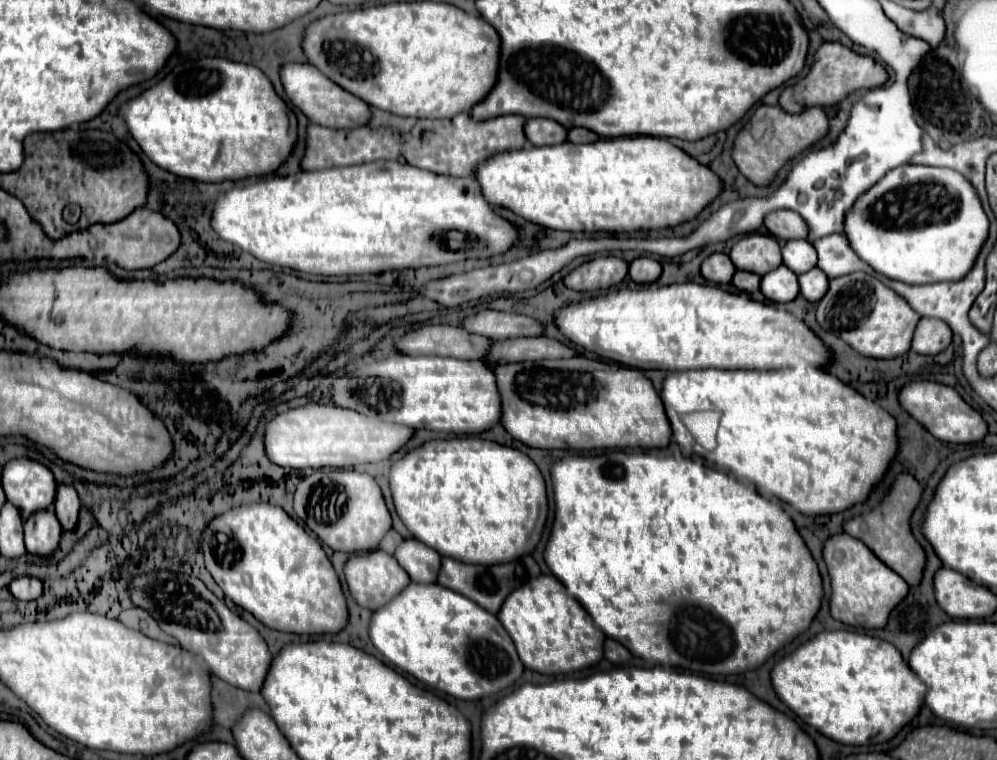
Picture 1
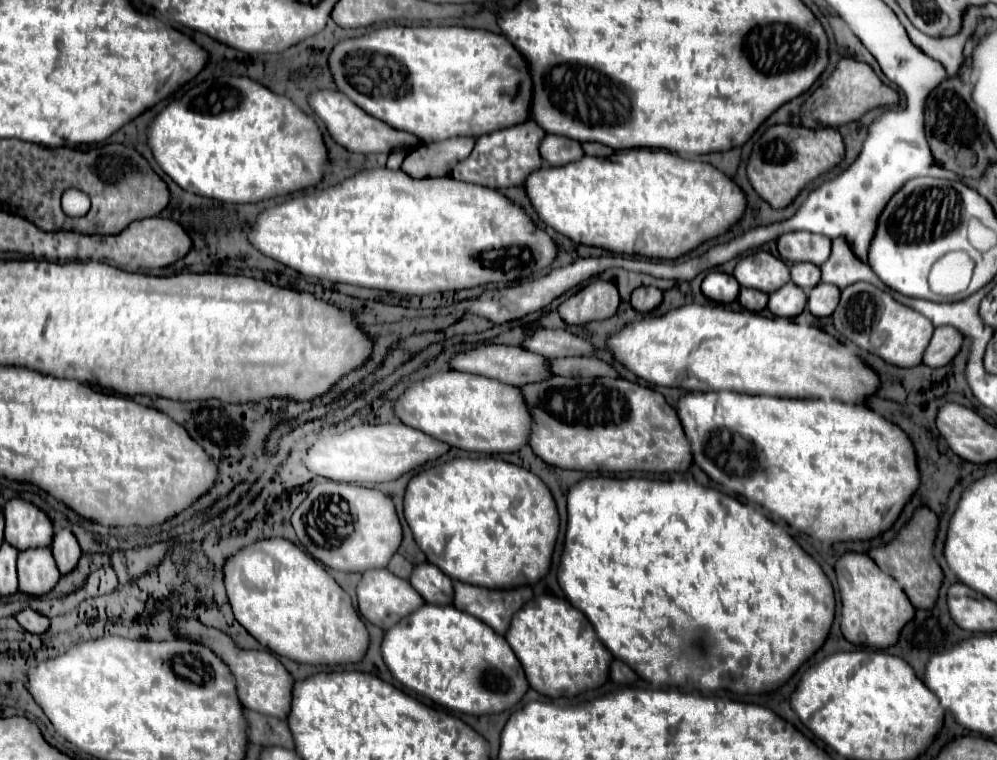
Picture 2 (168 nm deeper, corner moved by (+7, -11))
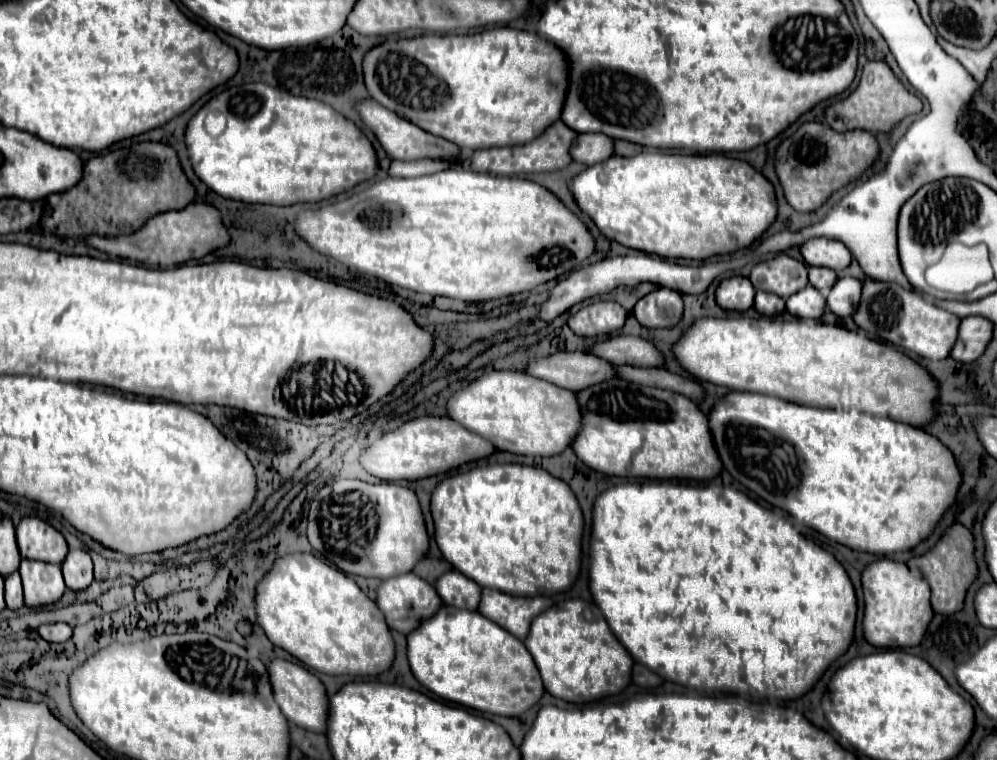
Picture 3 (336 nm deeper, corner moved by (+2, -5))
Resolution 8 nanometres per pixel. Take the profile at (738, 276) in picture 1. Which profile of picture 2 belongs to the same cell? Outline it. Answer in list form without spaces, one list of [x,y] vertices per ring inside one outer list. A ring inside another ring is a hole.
[[[741,288],[741,292],[739,292],[739,304],[741,304],[745,310],[761,312],[761,310],[767,308],[767,302],[769,302],[769,296],[767,296],[765,292],[749,290],[749,288]]]

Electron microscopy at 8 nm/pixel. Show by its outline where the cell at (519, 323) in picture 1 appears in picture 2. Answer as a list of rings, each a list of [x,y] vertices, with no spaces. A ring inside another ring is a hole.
[[[537,330],[523,344],[527,350],[547,358],[595,356],[595,346],[567,330]]]

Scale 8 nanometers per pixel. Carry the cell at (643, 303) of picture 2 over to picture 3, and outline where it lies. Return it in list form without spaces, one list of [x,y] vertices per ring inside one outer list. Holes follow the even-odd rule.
[[[660,288],[638,300],[632,314],[646,328],[670,328],[682,316],[682,296],[676,290]]]

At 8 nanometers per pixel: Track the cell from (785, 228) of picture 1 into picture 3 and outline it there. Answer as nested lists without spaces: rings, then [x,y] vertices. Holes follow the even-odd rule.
[[[810,238],[800,246],[800,254],[810,266],[826,266],[836,272],[850,262],[850,250],[832,238]]]

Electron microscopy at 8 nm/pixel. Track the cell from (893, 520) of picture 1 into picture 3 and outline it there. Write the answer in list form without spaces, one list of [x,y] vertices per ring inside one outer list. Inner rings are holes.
[[[960,522],[950,524],[944,534],[940,536],[940,540],[936,542],[934,548],[930,548],[926,554],[910,558],[906,562],[906,566],[912,572],[920,572],[924,576],[924,580],[930,586],[930,602],[932,602],[932,610],[938,614],[952,614],[956,610],[962,608],[964,602],[964,594],[968,590],[968,586],[972,584],[972,580],[976,578],[976,562],[972,558],[974,554],[974,544],[972,544],[972,534],[966,526],[962,526]]]

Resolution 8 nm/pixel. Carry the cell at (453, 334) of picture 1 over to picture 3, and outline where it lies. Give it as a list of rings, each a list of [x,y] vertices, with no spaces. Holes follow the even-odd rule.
[[[556,352],[550,356],[532,358],[524,366],[524,372],[568,390],[586,388],[598,380],[614,376],[610,362],[598,360],[596,356],[584,352]]]

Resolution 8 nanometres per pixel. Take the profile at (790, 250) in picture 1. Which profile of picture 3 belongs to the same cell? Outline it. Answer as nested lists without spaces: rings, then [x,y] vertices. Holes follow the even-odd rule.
[[[808,266],[808,280],[810,280],[810,286],[814,286],[818,292],[826,294],[830,284],[834,284],[834,280],[838,280],[838,278],[836,278],[836,272],[830,268]]]

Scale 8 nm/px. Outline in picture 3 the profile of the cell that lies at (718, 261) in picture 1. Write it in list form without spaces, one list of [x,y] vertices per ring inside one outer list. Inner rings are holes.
[[[732,276],[718,284],[716,302],[724,310],[748,310],[754,300],[754,286],[744,276]]]

